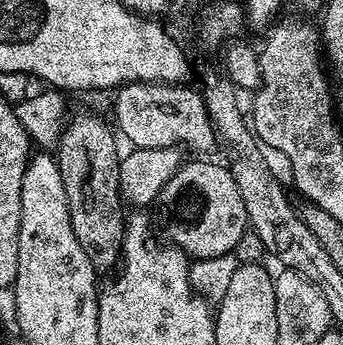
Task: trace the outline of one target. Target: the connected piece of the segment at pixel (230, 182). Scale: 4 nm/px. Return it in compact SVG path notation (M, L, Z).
M192 157L192 160L181 162L180 168L162 185L158 208L164 219L172 219L165 225L164 231L167 242L177 246L185 255L193 260L209 259L235 252L238 240L242 233L249 230L248 218L246 217L246 205L242 205L242 193L238 193L238 185L234 181L232 172L227 166L216 163L207 163L207 158Z

